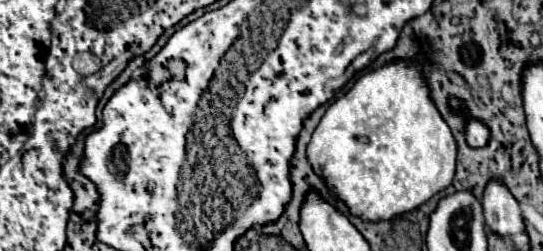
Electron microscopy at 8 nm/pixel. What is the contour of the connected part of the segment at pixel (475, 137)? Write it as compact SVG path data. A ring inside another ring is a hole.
M479 121L467 123L467 143L471 147L483 147L489 141L489 129Z

